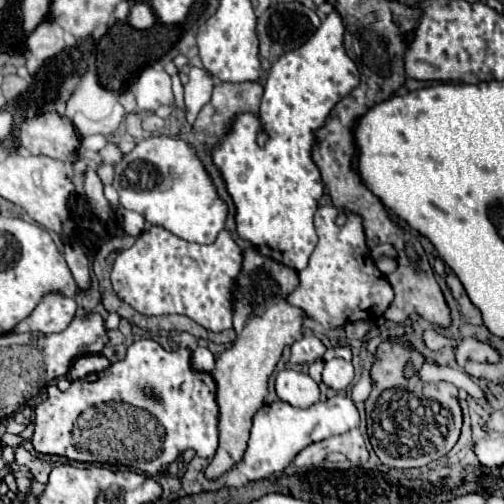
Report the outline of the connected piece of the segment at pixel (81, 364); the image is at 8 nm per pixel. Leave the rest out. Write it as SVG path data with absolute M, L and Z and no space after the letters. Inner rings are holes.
M83 355L81 359L77 359L69 371L69 379L81 379L89 373L97 373L97 371L103 371L107 369L111 363L103 357L103 355Z

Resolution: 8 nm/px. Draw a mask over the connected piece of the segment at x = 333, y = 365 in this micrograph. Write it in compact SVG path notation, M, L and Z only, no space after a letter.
M331 359L323 367L323 383L333 391L345 391L353 381L353 365L345 359Z

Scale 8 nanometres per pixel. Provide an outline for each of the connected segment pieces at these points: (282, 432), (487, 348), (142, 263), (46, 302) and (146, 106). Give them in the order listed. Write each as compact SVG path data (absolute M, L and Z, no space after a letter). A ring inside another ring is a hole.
M341 393L329 397L327 401L319 401L311 405L309 409L297 409L285 401L267 403L253 417L251 439L249 439L245 457L237 465L237 469L243 475L247 475L251 481L267 479L273 473L285 471L293 463L295 455L303 451L307 445L323 441L333 435L347 433L353 427L359 427L359 411L355 403L351 401L351 397L341 395Z
M463 339L459 341L459 345L455 347L455 361L459 367L465 367L467 361L497 361L499 353L495 347L491 347L489 343L477 341L477 339Z
M163 227L143 231L135 245L121 251L111 271L111 283L121 301L143 315L187 315L201 327L221 333L233 327L233 305L243 255L229 231L221 231L211 245L175 237Z
M47 295L33 315L25 319L25 323L19 323L13 333L27 333L27 331L37 331L37 333L59 333L63 331L75 317L77 303L75 299L63 297L63 295Z
M145 69L137 79L137 105L139 111L157 111L161 105L173 105L171 77L161 69Z

